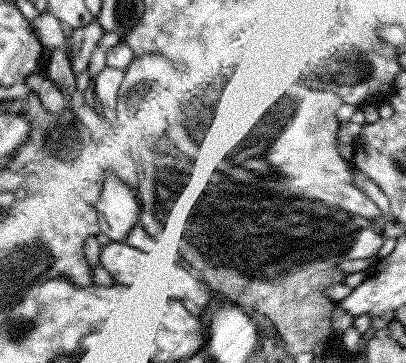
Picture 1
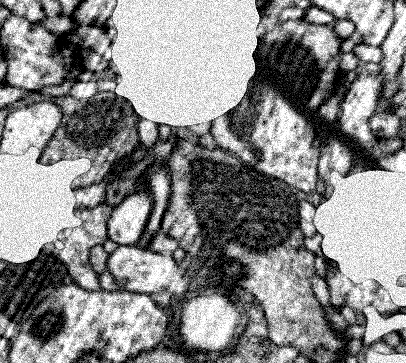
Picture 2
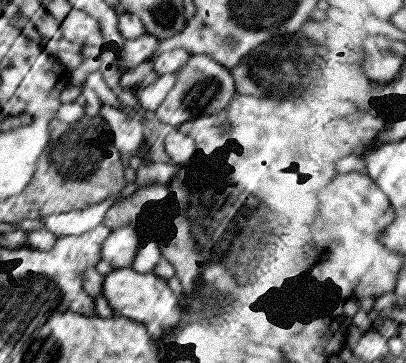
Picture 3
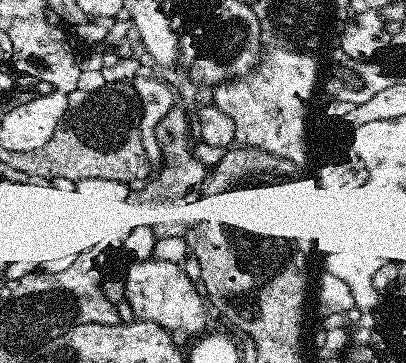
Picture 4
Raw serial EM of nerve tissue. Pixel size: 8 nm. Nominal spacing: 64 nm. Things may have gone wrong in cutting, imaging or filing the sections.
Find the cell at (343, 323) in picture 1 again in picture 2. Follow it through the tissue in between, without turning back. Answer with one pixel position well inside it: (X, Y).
(336, 320)

